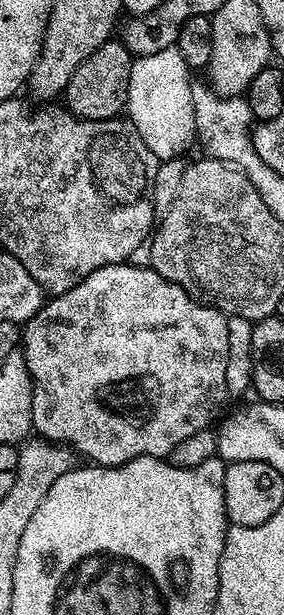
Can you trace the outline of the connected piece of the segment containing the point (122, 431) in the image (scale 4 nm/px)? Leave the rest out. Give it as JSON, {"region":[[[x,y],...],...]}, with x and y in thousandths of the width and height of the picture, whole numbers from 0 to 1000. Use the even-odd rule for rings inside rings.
{"region":[[[444,426],[433,429],[380,429],[363,433],[349,439],[335,439],[320,446],[306,446],[306,452],[292,452],[250,465],[250,472],[229,473],[222,478],[162,486],[148,493],[137,506],[127,507],[109,519],[88,522],[81,532],[67,540],[67,571],[88,582],[88,593],[102,603],[102,613],[116,623],[116,633],[109,634],[109,680],[116,681],[113,701],[127,704],[148,715],[169,715],[204,725],[239,725],[257,730],[261,737],[275,743],[303,741],[303,750],[324,751],[342,758],[366,758],[373,761],[412,761],[423,754],[444,754],[461,751],[475,745],[493,741],[549,741],[556,745],[592,743],[602,732],[616,732],[616,725],[630,725],[630,719],[644,719],[644,712],[658,712],[669,706],[687,706],[701,699],[736,696],[746,691],[746,683],[768,681],[764,668],[789,660],[792,650],[799,652],[799,639],[792,636],[792,616],[799,615],[799,524],[806,515],[792,509],[750,499],[732,491],[711,491],[704,486],[683,485],[662,472],[637,468],[616,459],[602,459],[588,452],[574,452],[539,434],[496,436],[486,429],[465,426]]]}

